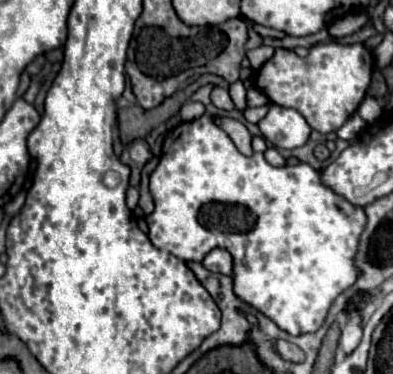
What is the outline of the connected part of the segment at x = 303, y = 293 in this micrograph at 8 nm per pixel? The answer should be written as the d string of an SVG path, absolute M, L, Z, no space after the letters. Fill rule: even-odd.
M202 115L198 119L194 119L192 123L182 123L178 125L174 131L170 131L164 139L164 147L162 147L162 159L158 163L158 167L154 169L154 173L150 175L150 193L154 199L154 211L152 215L146 217L148 229L150 229L150 241L154 243L154 247L158 249L166 249L172 255L180 257L182 261L202 261L212 249L222 247L226 251L232 253L234 257L233 268L233 285L234 293L248 305L252 305L254 309L262 311L264 315L268 315L280 329L288 331L290 335L302 335L302 333L310 333L316 331L322 323L324 317L332 305L332 301L338 297L338 293L342 293L344 289L348 289L356 277L358 277L358 269L354 267L354 253L358 249L358 237L364 229L366 217L362 215L360 209L352 209L346 201L342 201L342 197L338 197L334 191L326 189L320 181L318 171L314 171L308 163L298 163L298 165L284 165L284 167L272 167L266 159L264 159L264 151L266 151L266 143L262 137L252 137L252 147L254 147L254 155L252 157L244 157L236 145L232 143L232 139L228 137L228 133L214 123L214 117L210 115Z

